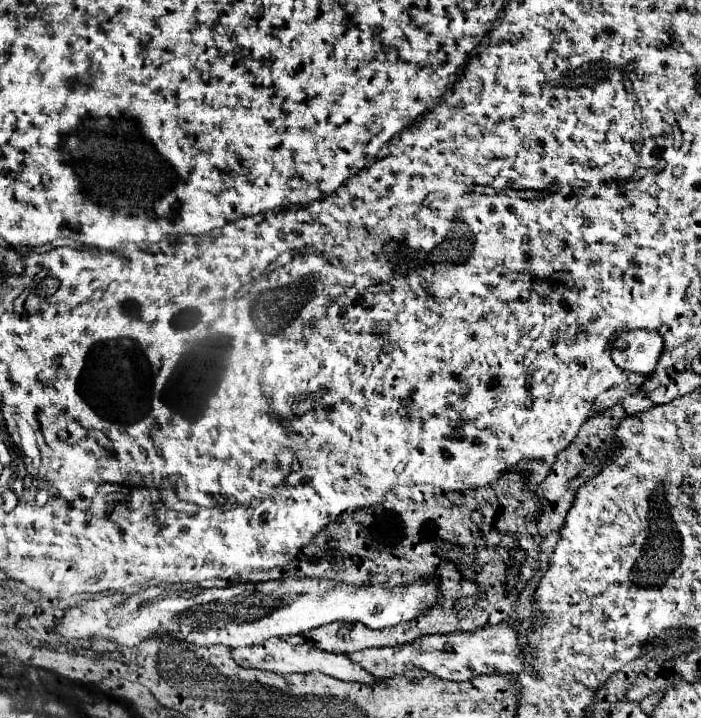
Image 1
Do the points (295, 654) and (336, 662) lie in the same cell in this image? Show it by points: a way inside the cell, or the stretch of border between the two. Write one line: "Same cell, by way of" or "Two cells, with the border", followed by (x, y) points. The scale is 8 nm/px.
Same cell, by way of (315, 660)

